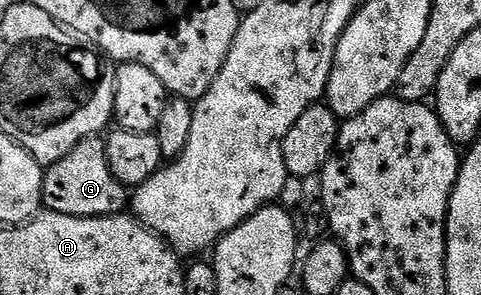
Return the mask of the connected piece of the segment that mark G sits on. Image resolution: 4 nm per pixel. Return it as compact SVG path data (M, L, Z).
M100 137L84 139L44 172L43 206L63 215L94 217L115 215L125 210L130 199L129 188L123 187L114 177L108 164L108 149Z

